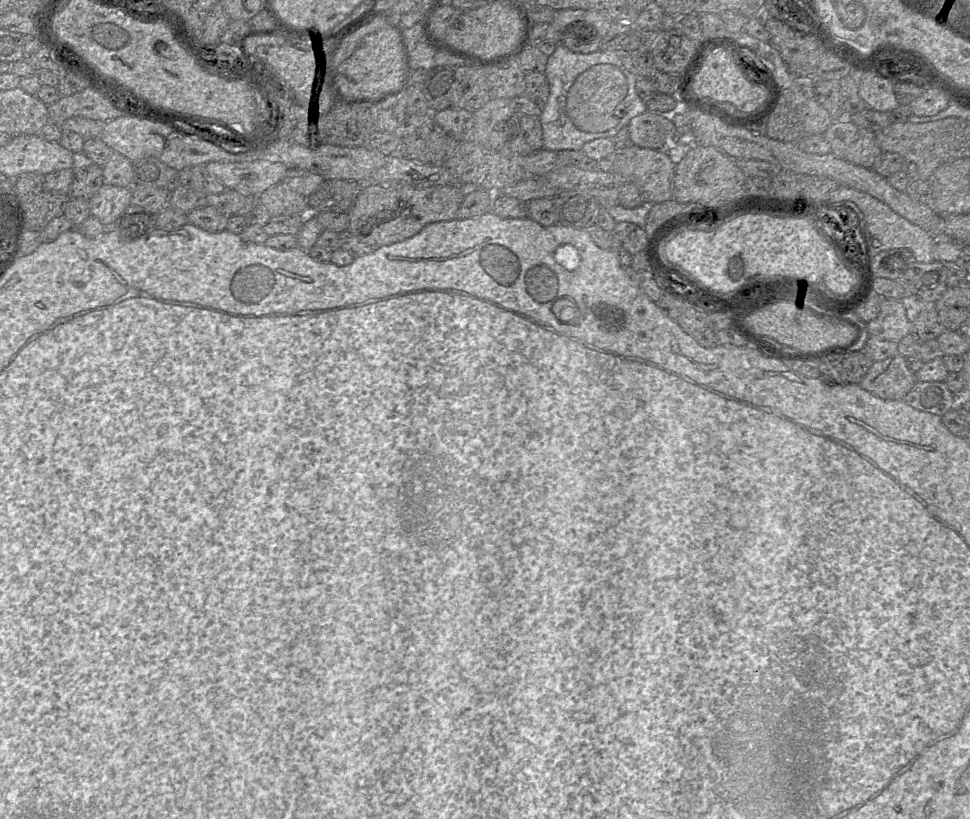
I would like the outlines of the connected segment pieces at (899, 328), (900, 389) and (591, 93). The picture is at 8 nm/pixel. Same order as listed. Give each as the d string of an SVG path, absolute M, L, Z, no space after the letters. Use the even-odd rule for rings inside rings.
M882 298L878 316L867 323L869 335L899 342L913 331L901 299Z
M900 354L888 357L884 360L874 361L864 379L860 382L860 386L887 400L903 400L905 396L917 383L917 375L907 366L907 359Z
M559 43L556 51L549 56L544 72L550 85L548 102L539 116L544 139L544 148L554 151L582 151L586 143L601 139L613 139L622 129L627 128L632 118L647 111L647 104L638 96L638 77L622 64L622 57L612 51L598 50L593 53L577 53Z

